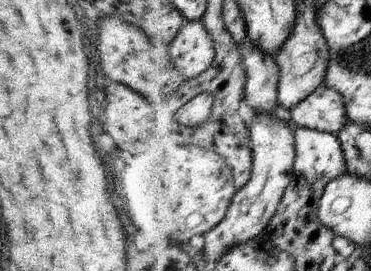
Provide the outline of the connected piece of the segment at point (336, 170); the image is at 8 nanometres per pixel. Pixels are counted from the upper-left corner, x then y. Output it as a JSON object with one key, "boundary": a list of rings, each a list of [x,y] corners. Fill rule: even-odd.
{"boundary":[[[299,127],[296,131],[296,175],[305,176],[311,183],[323,181],[329,185],[348,171],[344,145],[338,134]]]}

